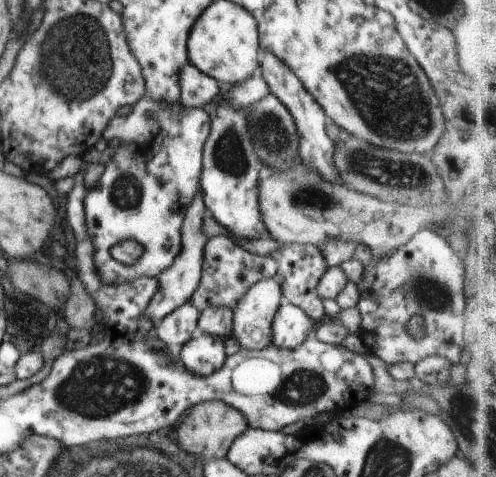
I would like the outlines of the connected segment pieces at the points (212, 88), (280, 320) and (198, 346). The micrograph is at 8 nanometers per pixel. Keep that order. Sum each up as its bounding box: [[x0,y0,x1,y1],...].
[[178,64,224,108],[272,303,315,350],[177,333,224,376]]

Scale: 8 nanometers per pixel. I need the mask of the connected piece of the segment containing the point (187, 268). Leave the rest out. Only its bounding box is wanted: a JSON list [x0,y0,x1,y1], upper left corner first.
[146,188,208,324]

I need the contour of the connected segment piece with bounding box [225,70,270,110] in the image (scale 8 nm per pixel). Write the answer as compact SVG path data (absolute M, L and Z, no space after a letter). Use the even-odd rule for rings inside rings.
M260 70L256 71L248 80L232 85L227 90L226 102L232 104L234 110L244 110L266 98L270 90Z

